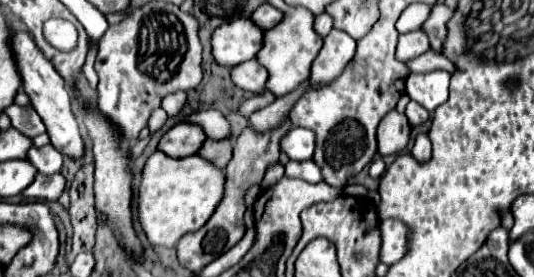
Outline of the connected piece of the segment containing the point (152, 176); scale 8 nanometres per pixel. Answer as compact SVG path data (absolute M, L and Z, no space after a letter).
M157 151L149 157L143 169L139 191L139 217L143 231L155 247L175 247L185 233L197 231L209 221L223 199L223 191L225 171L215 167L211 161L199 155L173 159L163 151Z

